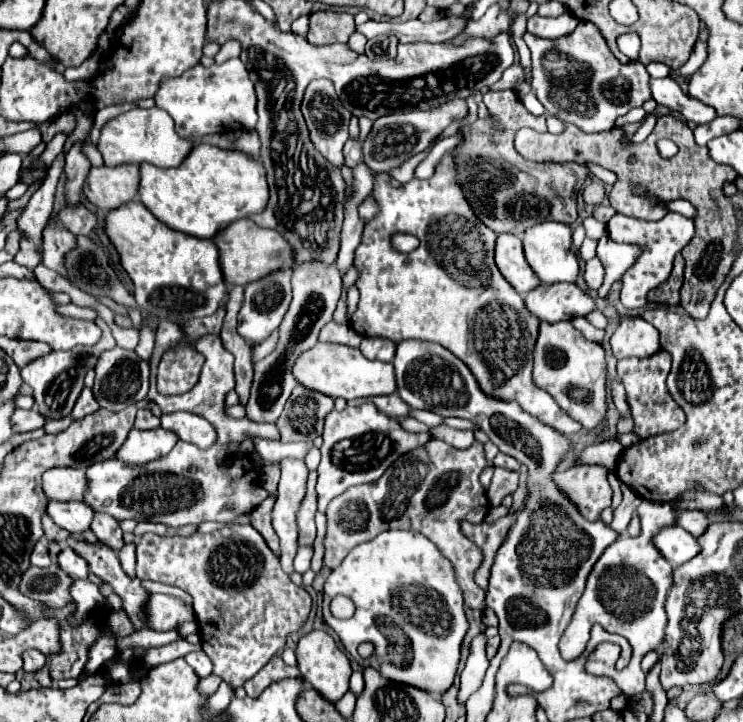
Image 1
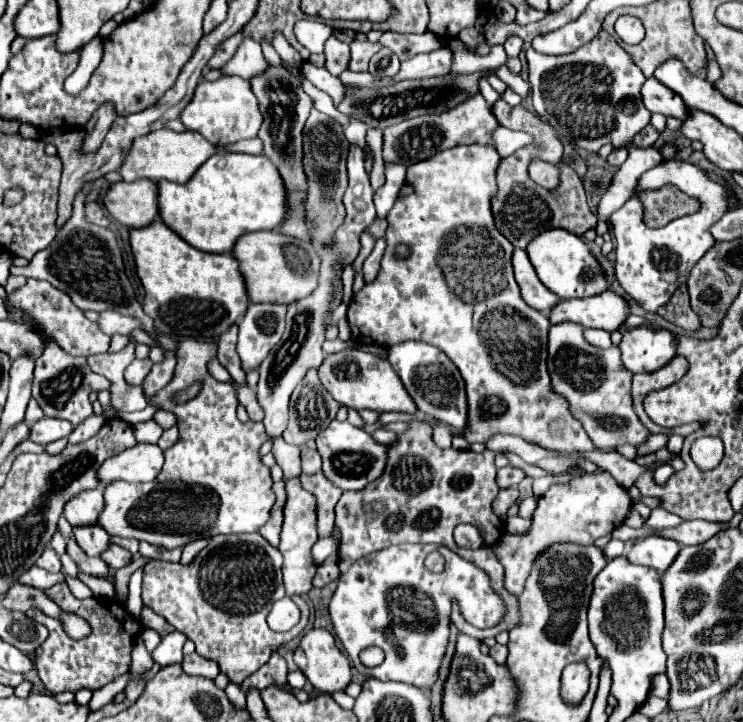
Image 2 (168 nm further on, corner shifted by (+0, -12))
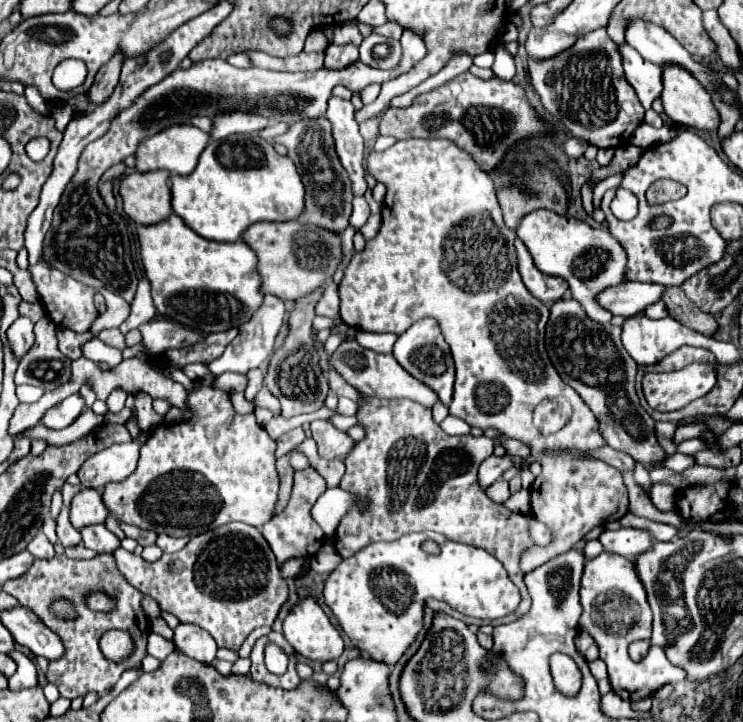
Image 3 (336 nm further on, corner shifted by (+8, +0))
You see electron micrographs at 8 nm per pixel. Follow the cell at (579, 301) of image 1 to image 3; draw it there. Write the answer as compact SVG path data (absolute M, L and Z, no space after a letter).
M622 282L614 288L606 288L606 292L598 294L598 304L614 316L634 316L644 312L646 306L660 300L664 286L660 284L642 284L642 282Z

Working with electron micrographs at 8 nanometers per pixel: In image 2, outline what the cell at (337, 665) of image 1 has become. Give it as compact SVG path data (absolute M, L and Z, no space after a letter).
M312 628L302 636L294 650L294 662L310 684L324 694L344 690L352 680L348 658L338 650L334 636L324 628Z

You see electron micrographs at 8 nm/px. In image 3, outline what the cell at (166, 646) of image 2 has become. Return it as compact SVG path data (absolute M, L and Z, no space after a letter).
M150 632L148 634L148 654L150 656L154 656L154 658L158 658L158 660L164 660L168 654L172 654L174 652L174 644L172 644L172 640L168 640L168 638L162 638L160 634L156 634L156 632Z

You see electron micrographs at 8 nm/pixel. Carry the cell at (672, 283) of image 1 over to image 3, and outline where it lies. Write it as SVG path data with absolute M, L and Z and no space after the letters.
M666 288L666 292L662 294L662 302L666 304L668 312L672 318L676 318L678 322L682 322L684 326L710 336L716 330L716 320L712 314L702 312L686 294L684 290L678 288Z

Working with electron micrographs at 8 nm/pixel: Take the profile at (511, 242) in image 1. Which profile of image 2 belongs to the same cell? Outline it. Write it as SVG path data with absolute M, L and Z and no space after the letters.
M516 248L512 264L514 264L514 274L516 274L518 286L522 290L524 302L540 312L550 312L560 302L560 298L554 292L550 292L548 288L544 288L544 284L538 280L534 266L528 260L528 254L524 250Z

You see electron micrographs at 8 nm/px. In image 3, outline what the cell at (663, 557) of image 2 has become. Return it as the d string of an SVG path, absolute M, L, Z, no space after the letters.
M620 528L620 530L604 530L600 534L600 542L604 550L632 558L648 552L652 548L652 536L648 530L638 528Z

